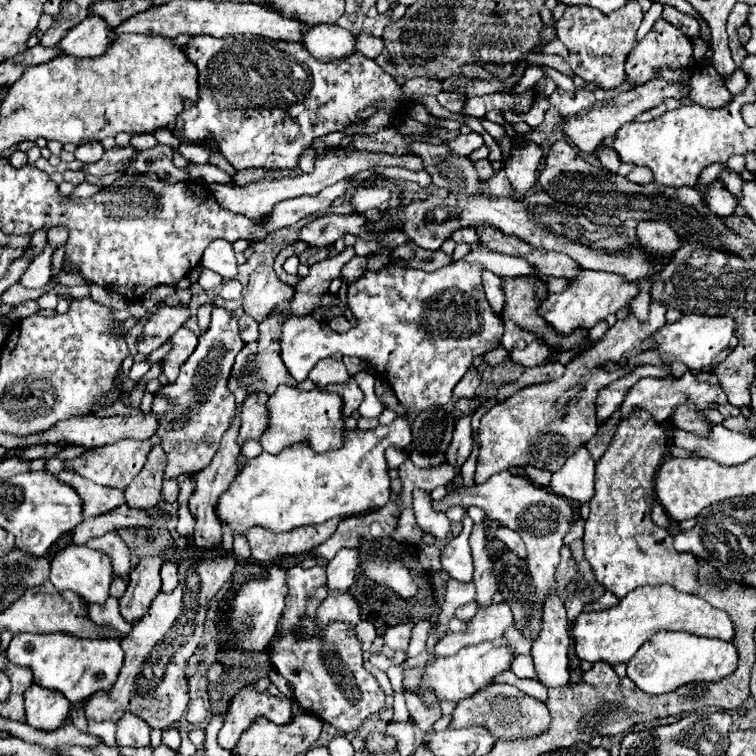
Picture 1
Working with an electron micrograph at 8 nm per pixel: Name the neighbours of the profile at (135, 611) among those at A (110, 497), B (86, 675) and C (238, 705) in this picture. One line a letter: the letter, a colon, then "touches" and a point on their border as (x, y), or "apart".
A: apart
B: apart
C: apart

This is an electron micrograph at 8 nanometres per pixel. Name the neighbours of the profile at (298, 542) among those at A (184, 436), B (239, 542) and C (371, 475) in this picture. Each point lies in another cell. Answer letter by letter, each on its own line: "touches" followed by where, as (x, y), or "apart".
A: apart
B: touches (249, 547)
C: touches (293, 528)

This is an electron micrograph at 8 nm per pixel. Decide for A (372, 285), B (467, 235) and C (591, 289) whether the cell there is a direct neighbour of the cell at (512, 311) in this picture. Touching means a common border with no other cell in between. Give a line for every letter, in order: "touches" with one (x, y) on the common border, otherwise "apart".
A: touches (518, 276)
B: apart
C: touches (552, 327)

